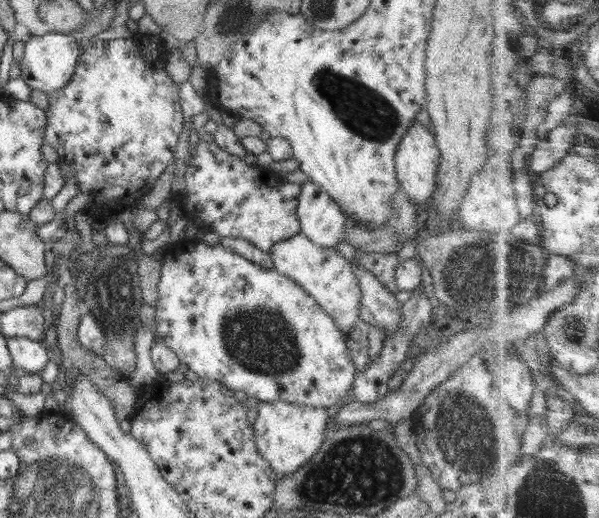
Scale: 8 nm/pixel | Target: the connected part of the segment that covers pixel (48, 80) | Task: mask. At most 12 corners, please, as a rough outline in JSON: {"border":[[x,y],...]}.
{"border":[[32,35],[21,79],[47,94],[74,76],[85,41]]}

